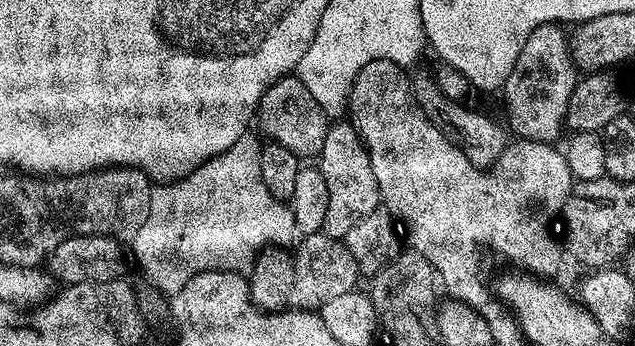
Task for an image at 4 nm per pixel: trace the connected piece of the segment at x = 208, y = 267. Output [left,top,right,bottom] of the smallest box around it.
[131,132,298,295]

